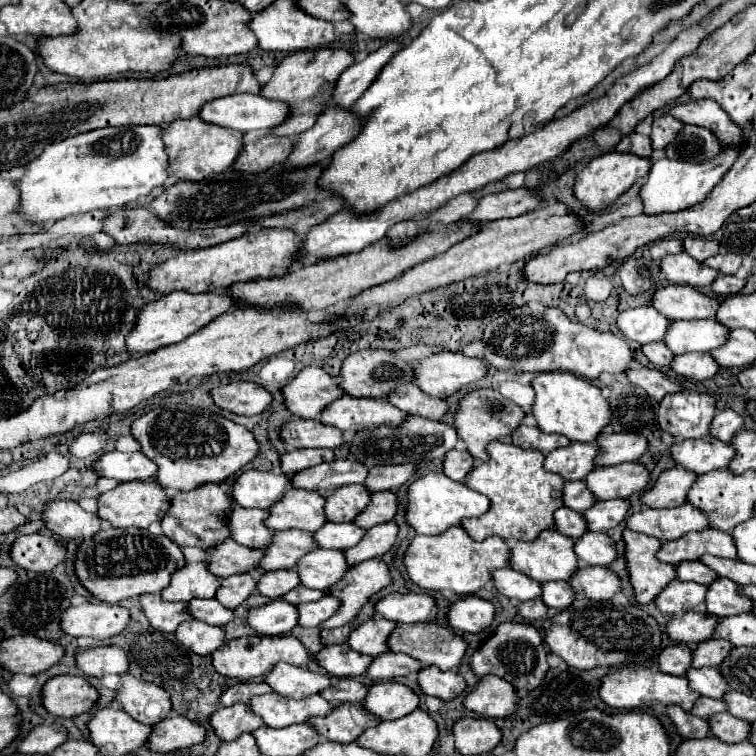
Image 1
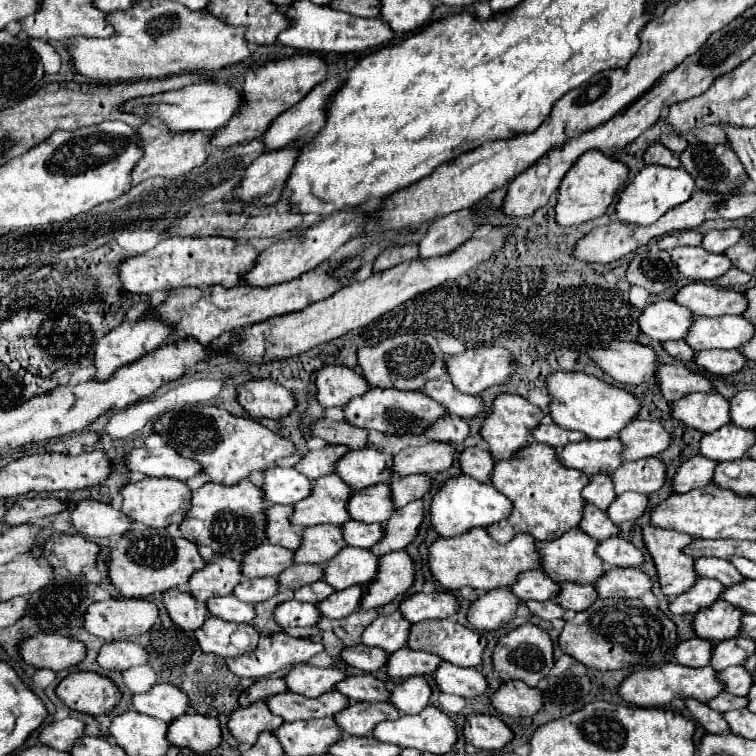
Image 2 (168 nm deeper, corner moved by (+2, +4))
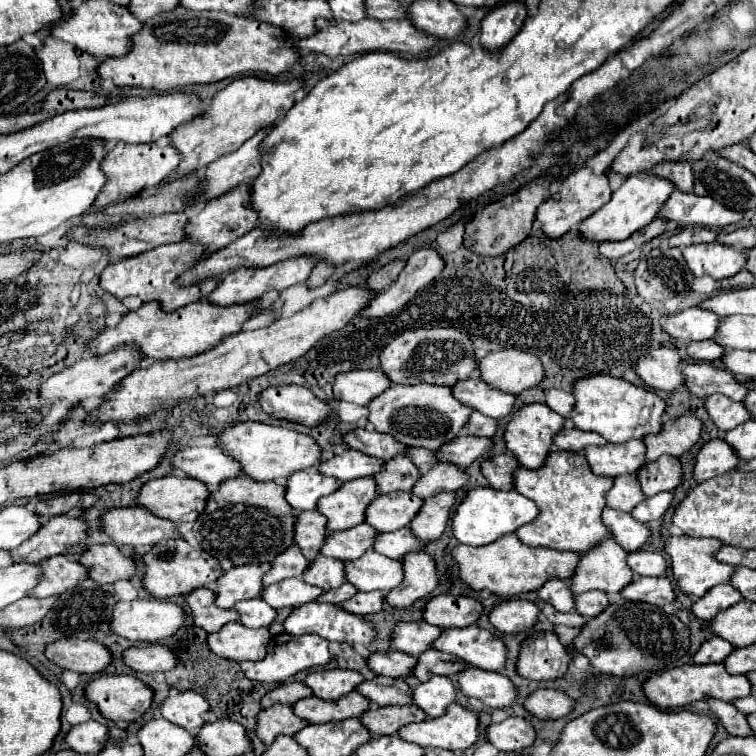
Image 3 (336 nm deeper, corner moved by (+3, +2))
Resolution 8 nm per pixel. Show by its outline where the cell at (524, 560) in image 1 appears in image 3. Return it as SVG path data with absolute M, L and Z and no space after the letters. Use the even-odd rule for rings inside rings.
M614 539L602 541L598 549L582 553L578 573L574 573L574 577L568 581L570 589L574 589L576 595L592 589L604 593L620 593L634 581L634 573L626 559L628 551L624 551Z

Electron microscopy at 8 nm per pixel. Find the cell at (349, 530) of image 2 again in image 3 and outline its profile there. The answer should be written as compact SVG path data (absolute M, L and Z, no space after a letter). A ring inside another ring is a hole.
M408 527L398 529L394 533L382 533L378 537L378 545L374 545L374 551L390 557L390 559L402 559L412 551L422 551L426 549L428 543L422 543Z

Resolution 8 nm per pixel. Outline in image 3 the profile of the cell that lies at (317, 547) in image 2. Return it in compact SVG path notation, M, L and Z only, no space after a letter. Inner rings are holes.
M368 523L356 525L348 531L334 531L326 537L326 545L322 545L322 553L326 557L338 557L342 561L354 561L372 549L378 531Z

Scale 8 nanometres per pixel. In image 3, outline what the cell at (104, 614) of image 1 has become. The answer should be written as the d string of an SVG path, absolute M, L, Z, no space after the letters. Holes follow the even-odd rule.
M136 599L114 607L114 633L130 641L156 643L174 635L184 623L184 609L172 601Z

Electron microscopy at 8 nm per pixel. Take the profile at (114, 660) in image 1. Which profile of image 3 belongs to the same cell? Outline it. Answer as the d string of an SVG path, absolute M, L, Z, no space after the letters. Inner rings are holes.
M146 643L142 647L130 647L124 651L124 663L138 673L170 671L178 665L178 657L160 643Z

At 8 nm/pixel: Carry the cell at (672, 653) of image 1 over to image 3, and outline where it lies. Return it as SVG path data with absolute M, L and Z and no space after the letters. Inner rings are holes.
M712 637L708 639L698 653L694 655L694 663L724 663L724 659L734 651L734 645L728 643L722 637Z

